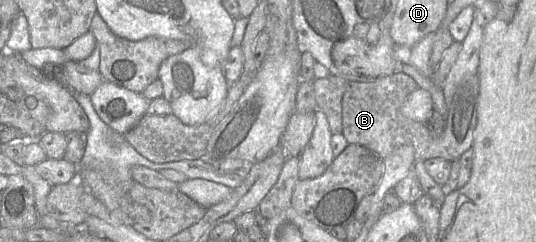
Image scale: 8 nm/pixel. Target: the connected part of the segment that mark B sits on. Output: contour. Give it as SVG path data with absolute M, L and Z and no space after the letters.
M402 71L373 81L349 81L342 98L343 135L348 143L365 146L382 160L400 146L408 144L414 148L415 162L433 157L459 160L465 151L473 147L480 92L479 75L465 76L457 85L447 110L444 130L438 137L430 134L425 123L413 121L401 112L406 97L417 88L414 79Z

